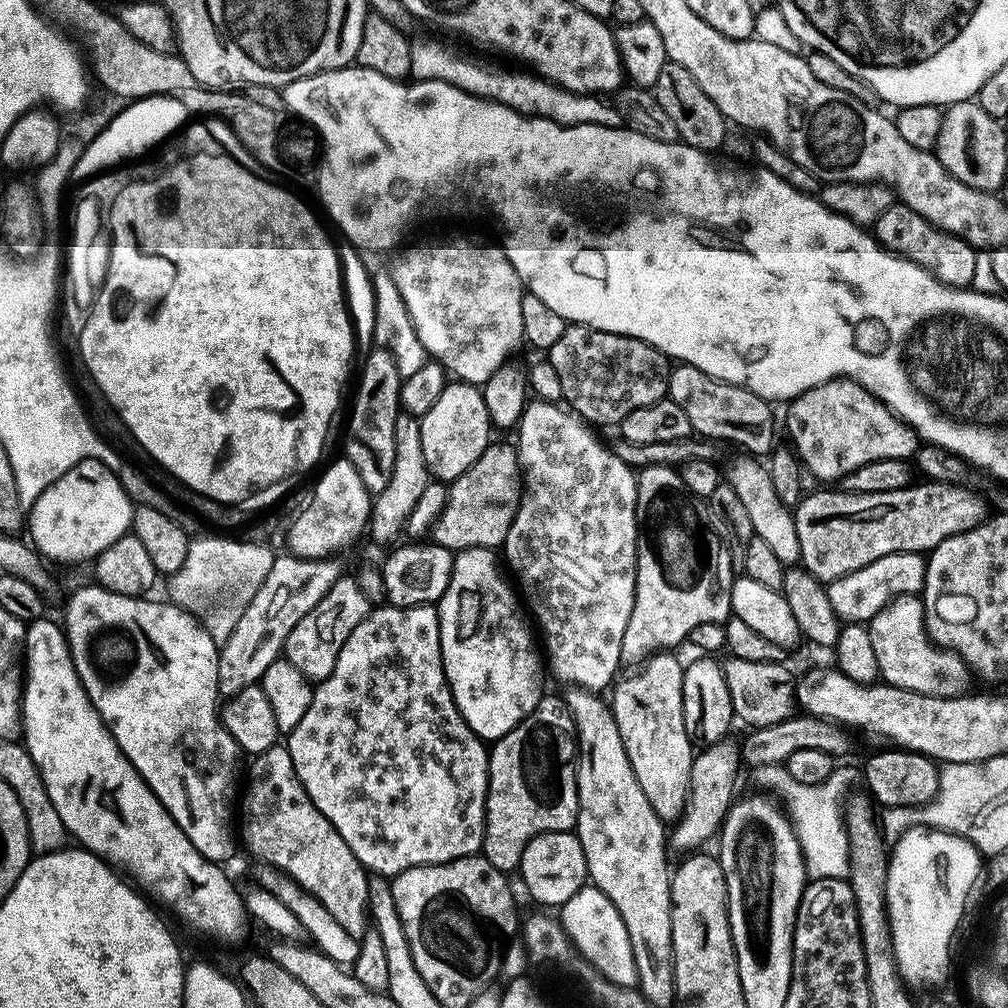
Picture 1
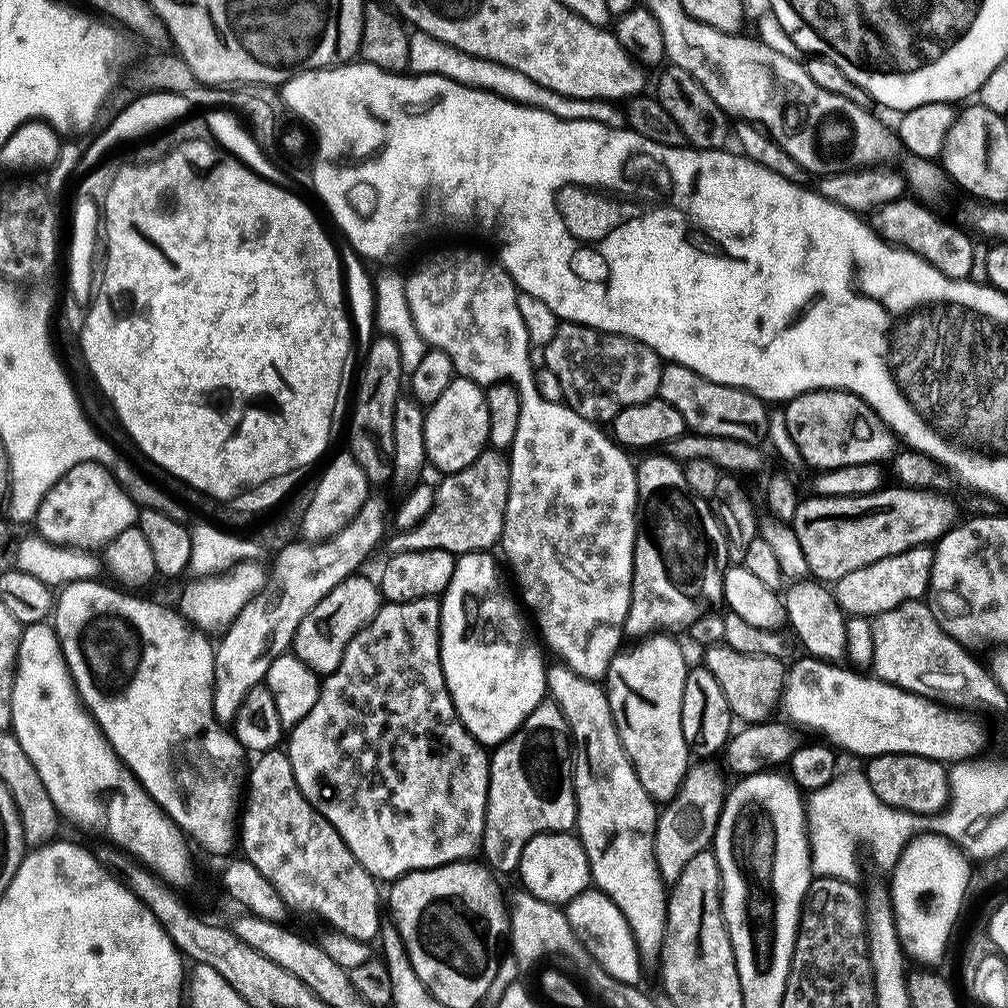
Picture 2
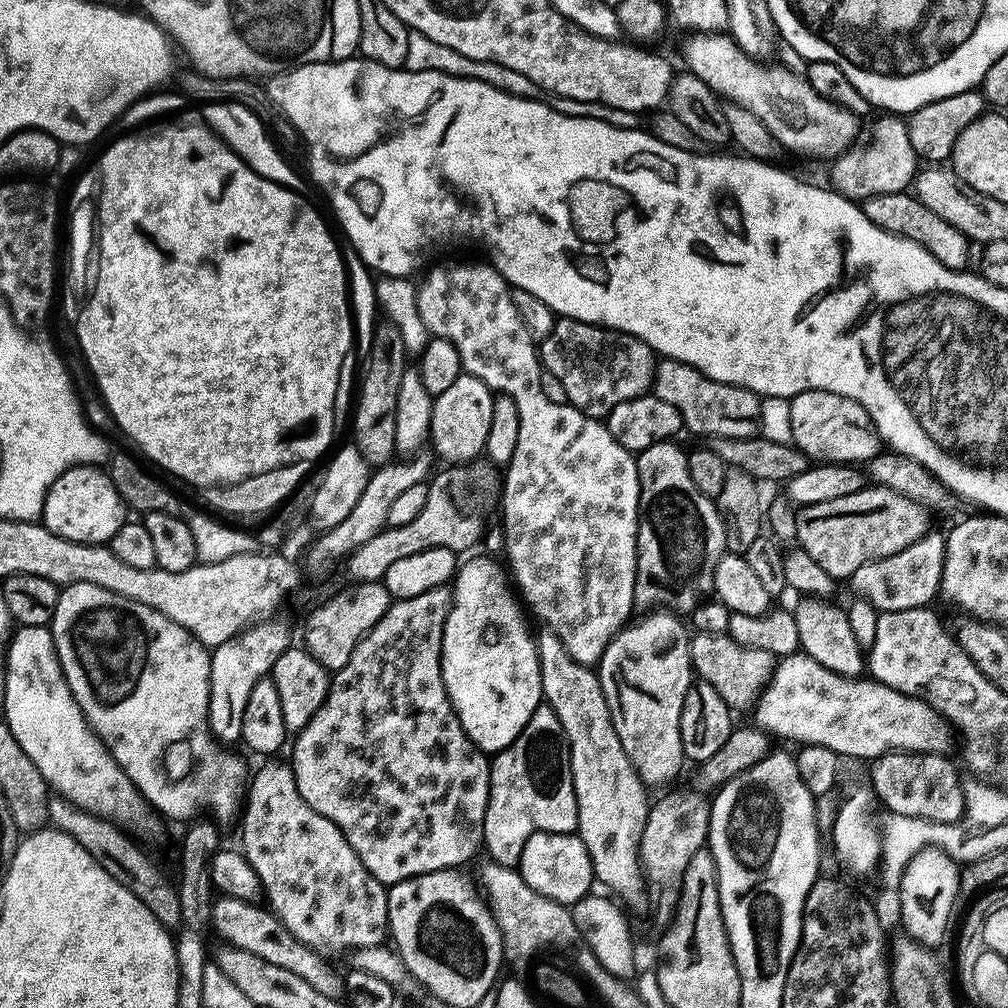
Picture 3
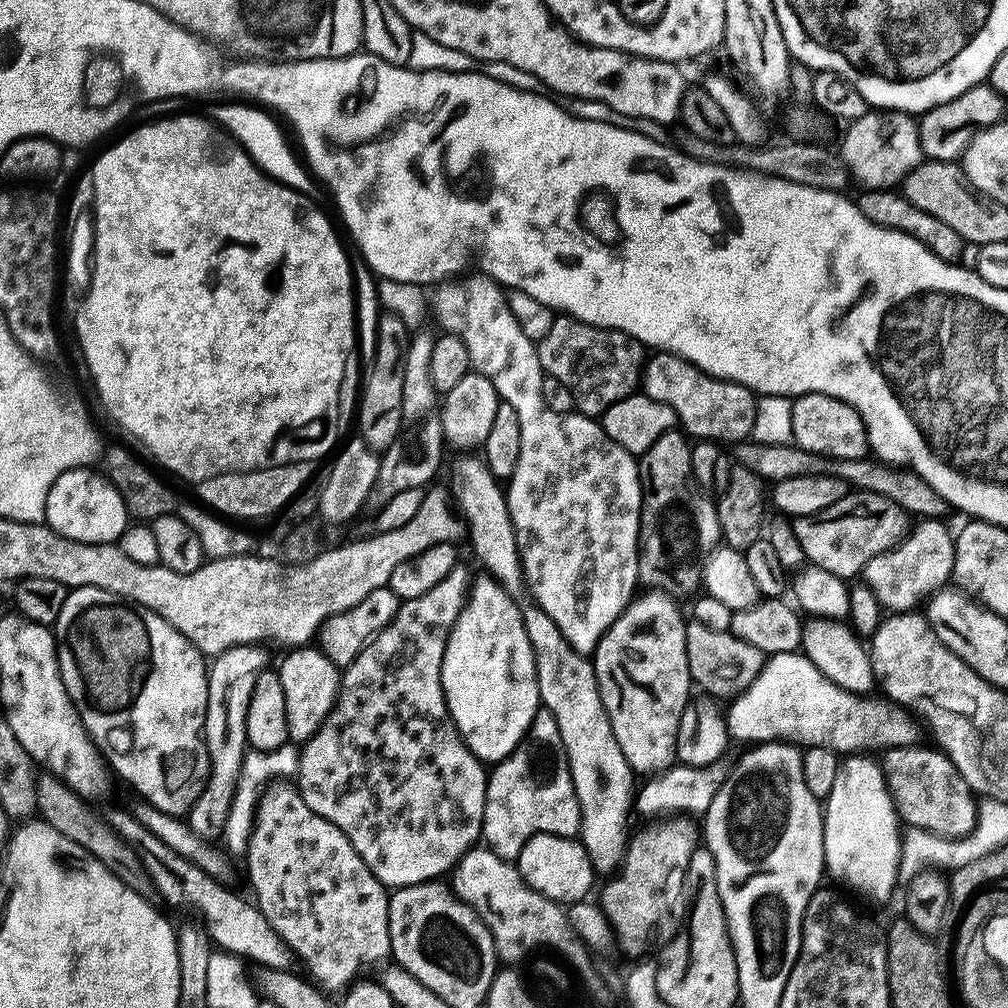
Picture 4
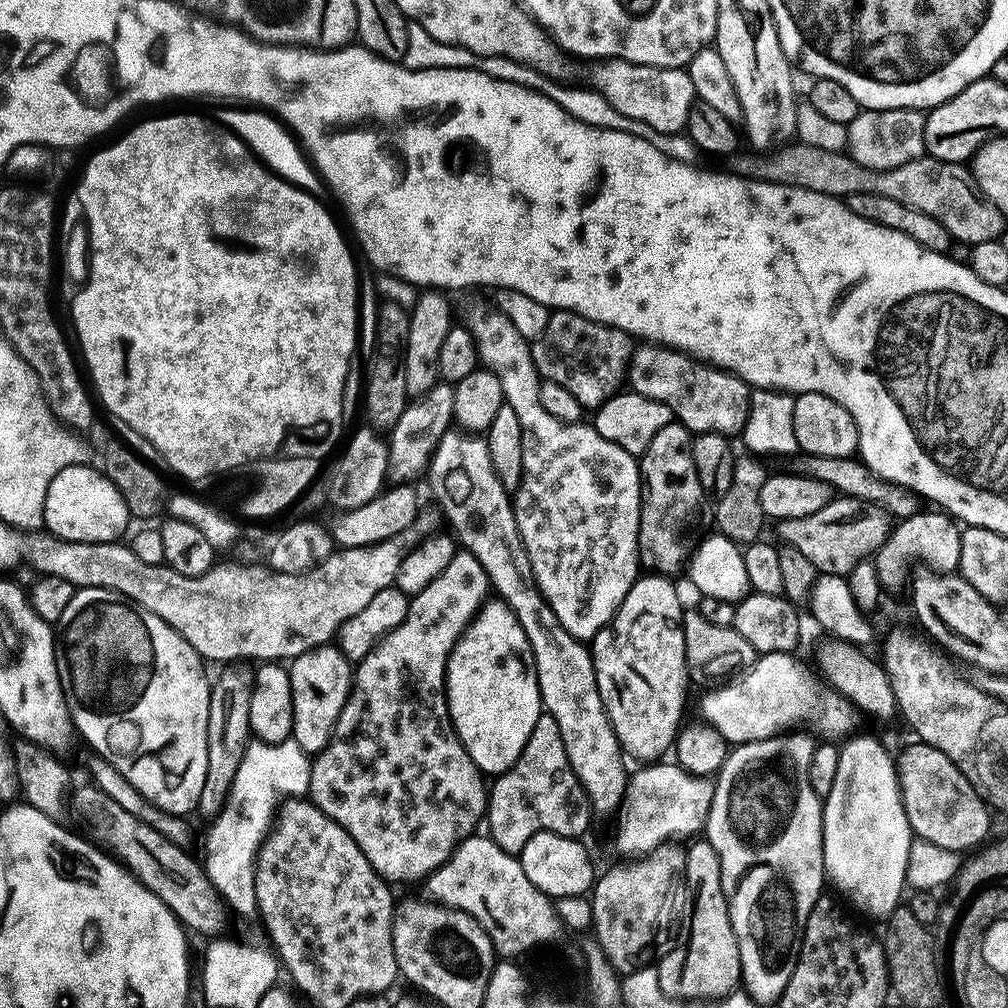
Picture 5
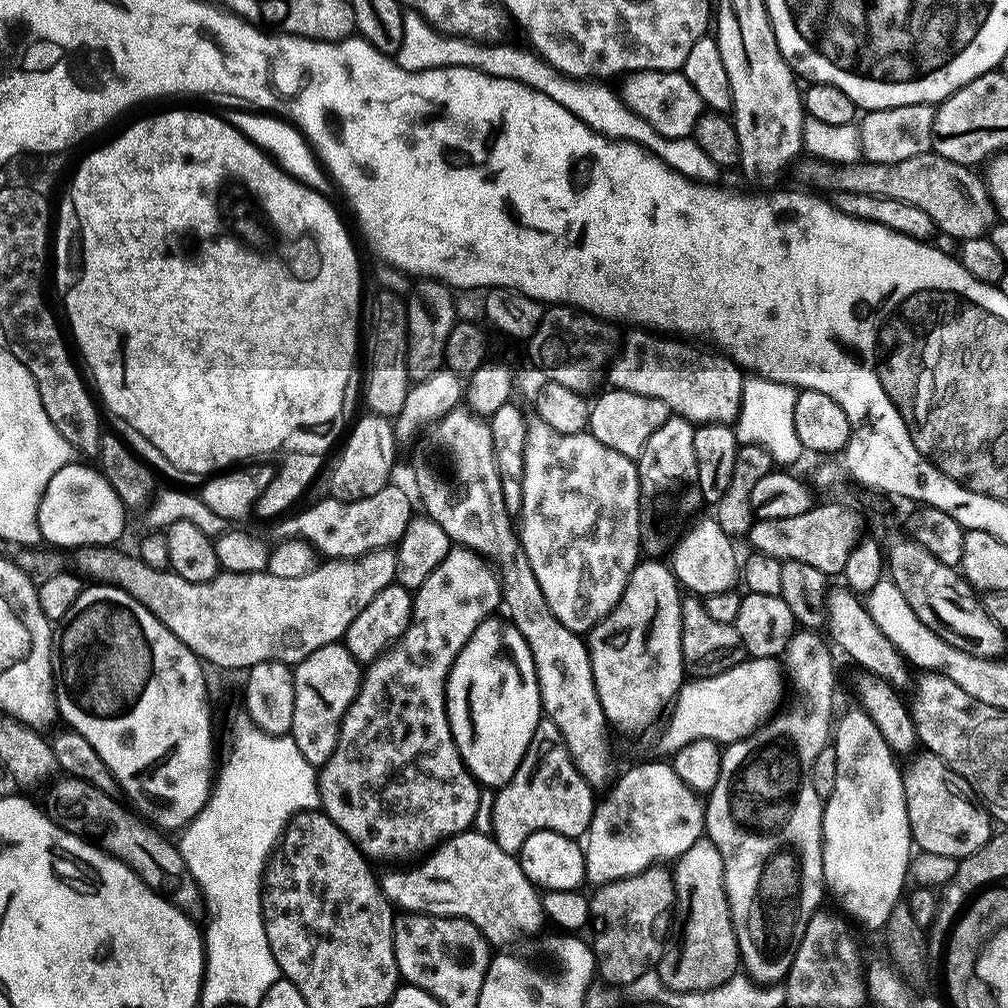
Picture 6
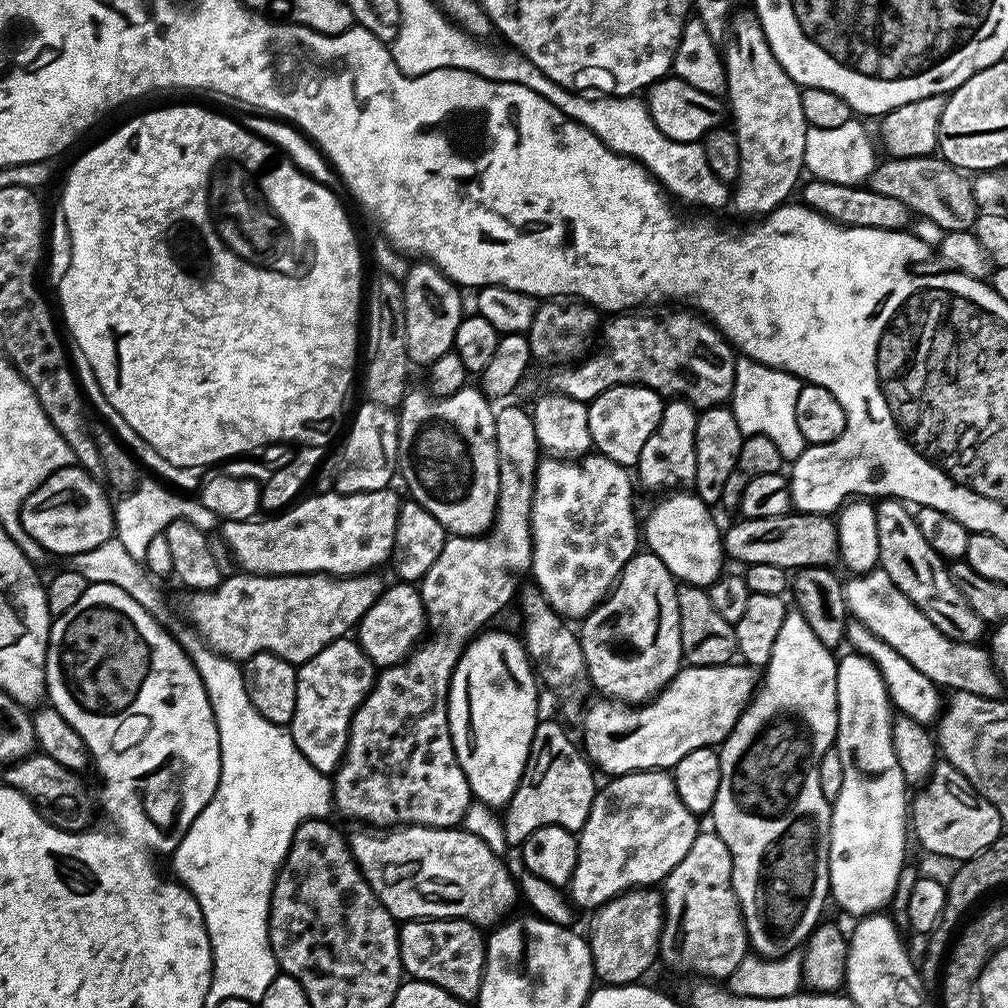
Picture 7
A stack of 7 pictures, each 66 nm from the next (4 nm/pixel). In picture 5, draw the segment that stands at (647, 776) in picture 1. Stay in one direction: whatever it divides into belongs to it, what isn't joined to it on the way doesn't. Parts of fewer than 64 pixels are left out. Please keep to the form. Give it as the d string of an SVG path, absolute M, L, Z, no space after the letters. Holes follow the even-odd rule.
M664 574L641 575L630 586L626 598L612 615L612 620L601 628L590 641L592 665L596 671L598 694L620 747L636 762L656 762L664 751L669 751L678 729L680 715L684 712L684 695L690 689L688 663L684 653L684 626L680 596Z

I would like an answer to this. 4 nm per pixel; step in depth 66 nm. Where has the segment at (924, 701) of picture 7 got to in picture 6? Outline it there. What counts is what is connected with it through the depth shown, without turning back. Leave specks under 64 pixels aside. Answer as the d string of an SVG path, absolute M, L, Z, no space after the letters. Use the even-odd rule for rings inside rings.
M833 587L828 593L828 623L826 626L827 635L832 635L831 643L837 649L841 648L850 659L856 664L861 664L877 680L885 680L897 690L904 690L908 684L909 665L903 656L878 630L874 618L870 618L865 601L857 593L849 590L847 587Z

